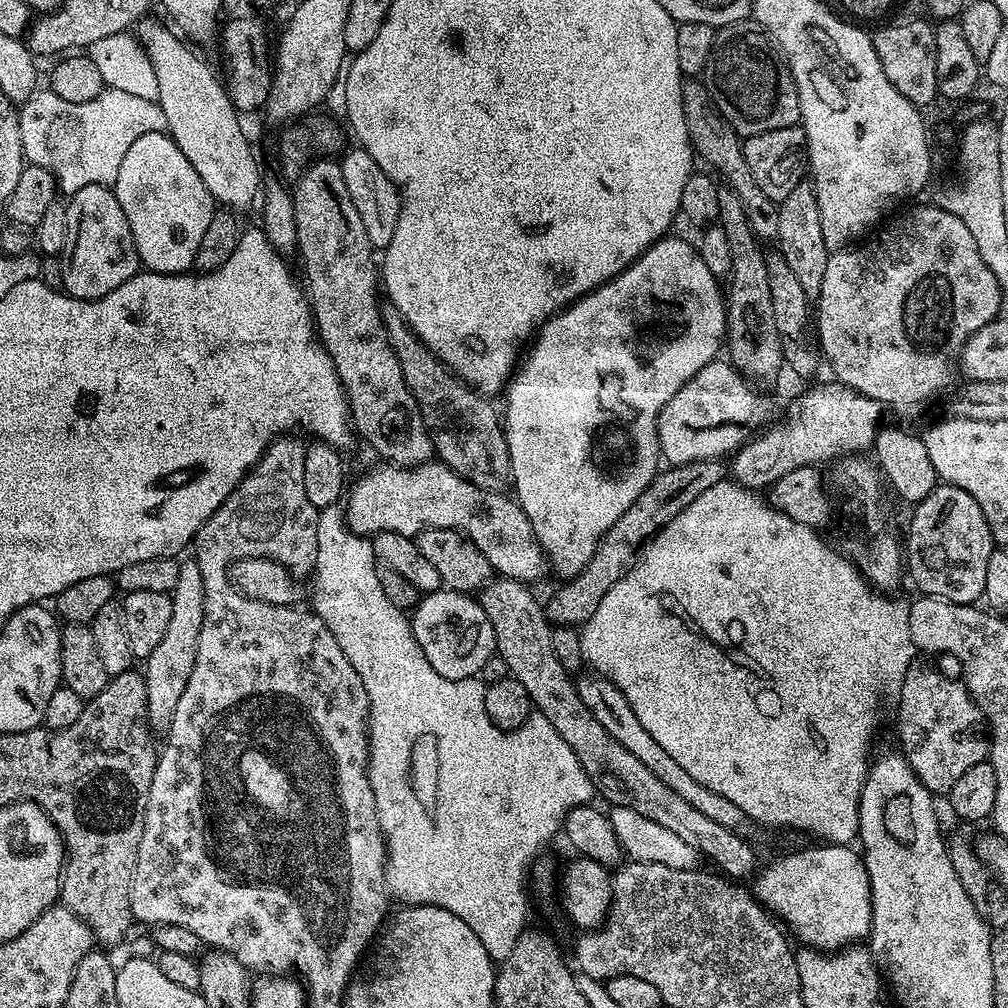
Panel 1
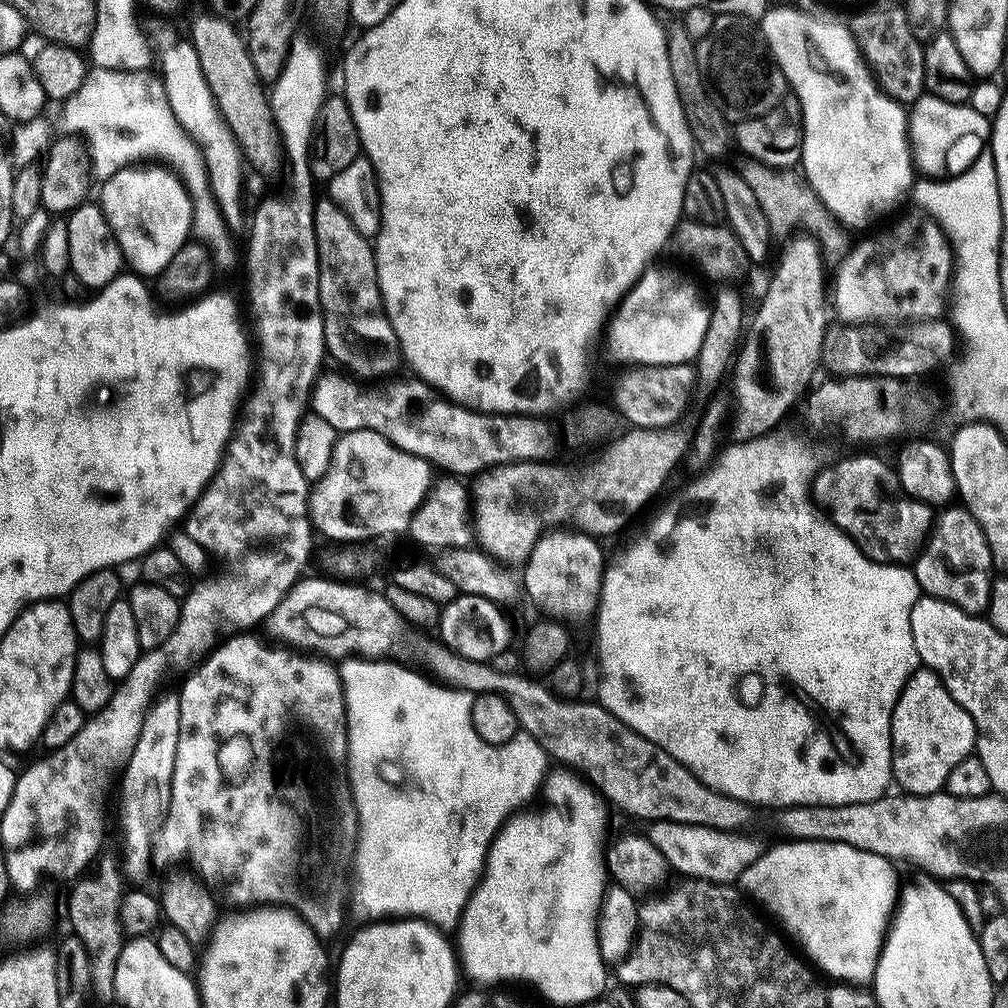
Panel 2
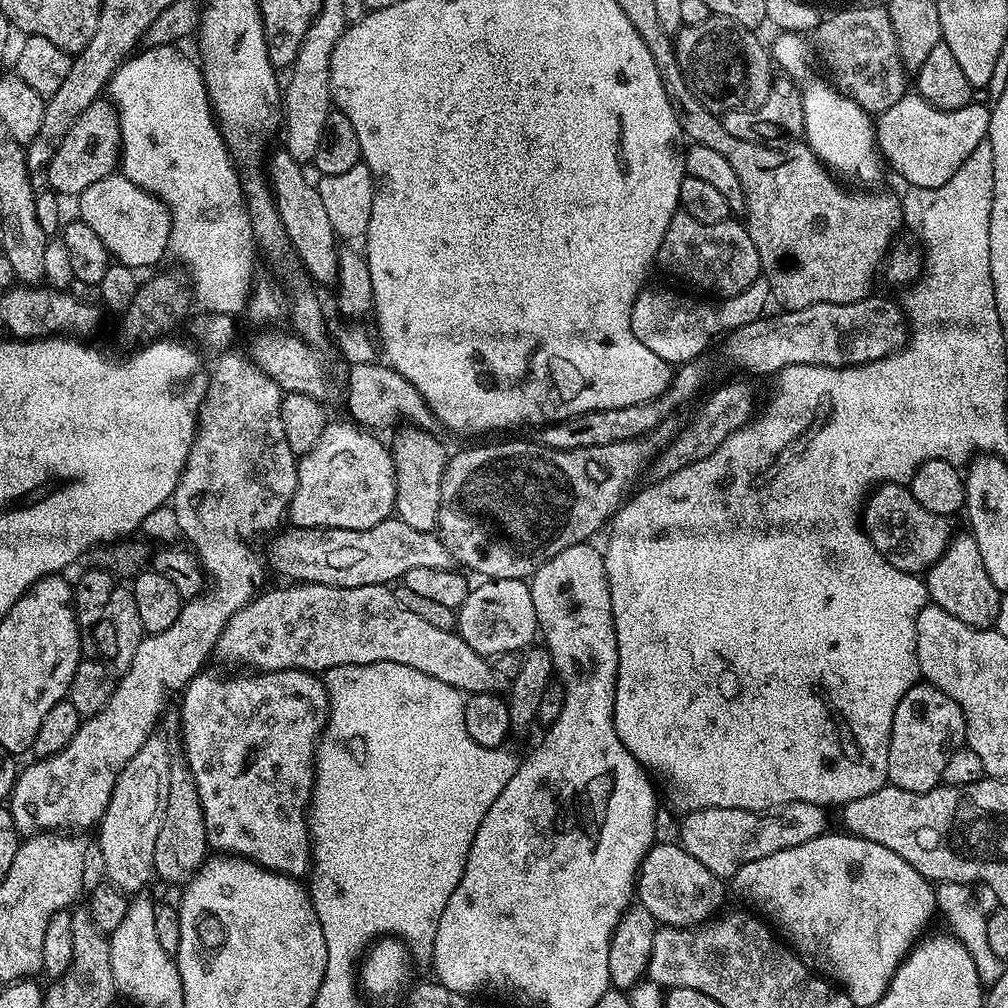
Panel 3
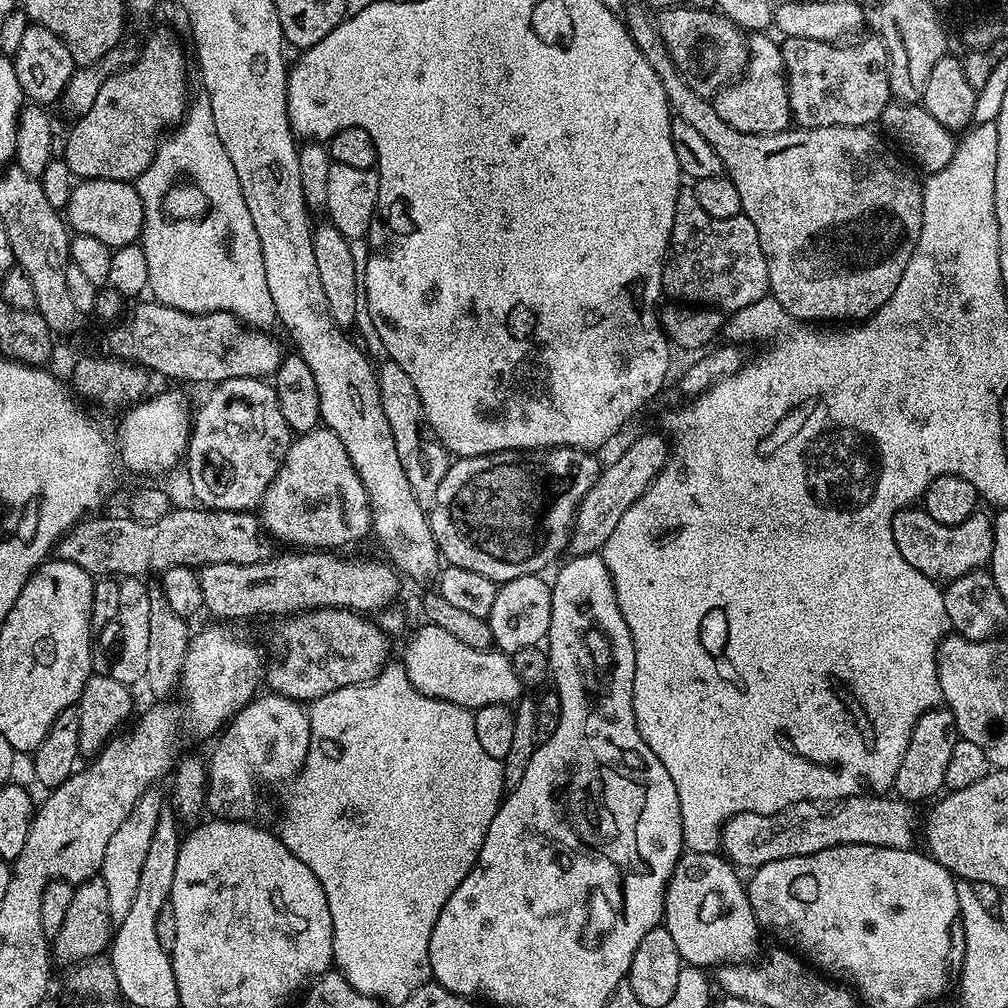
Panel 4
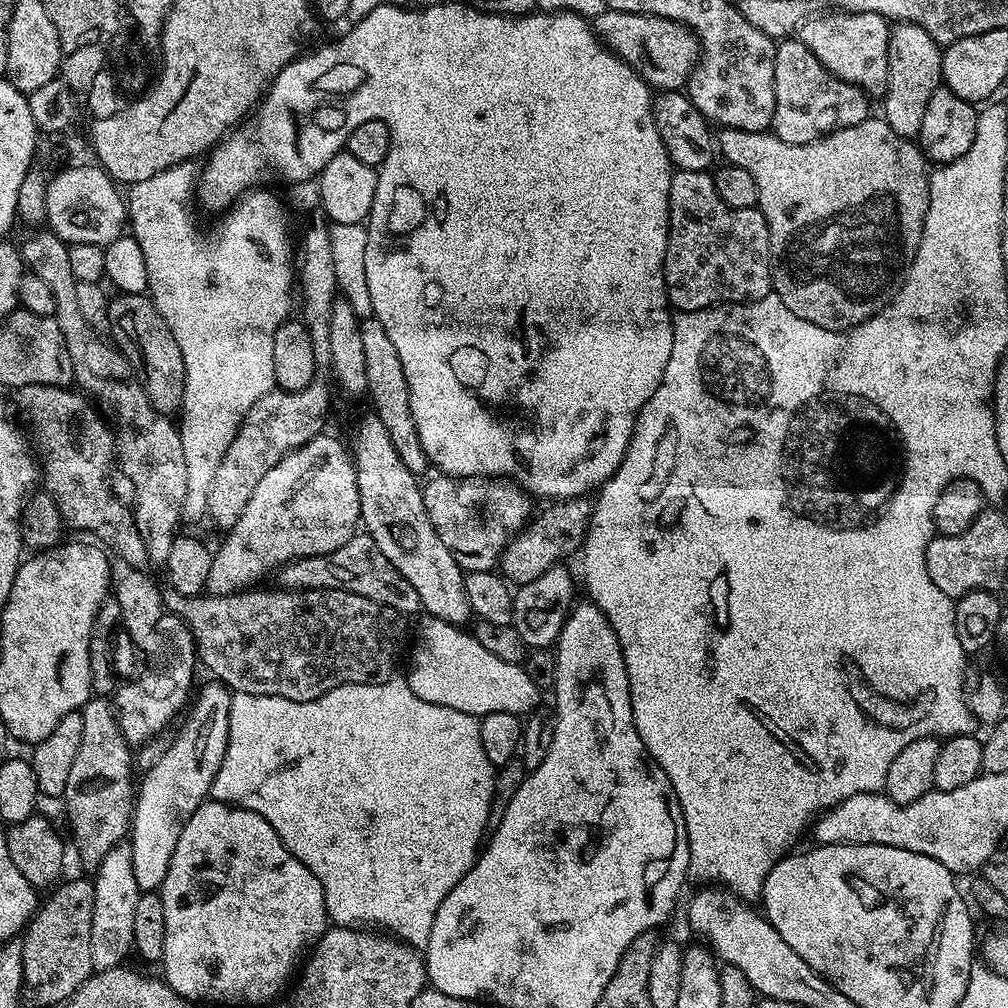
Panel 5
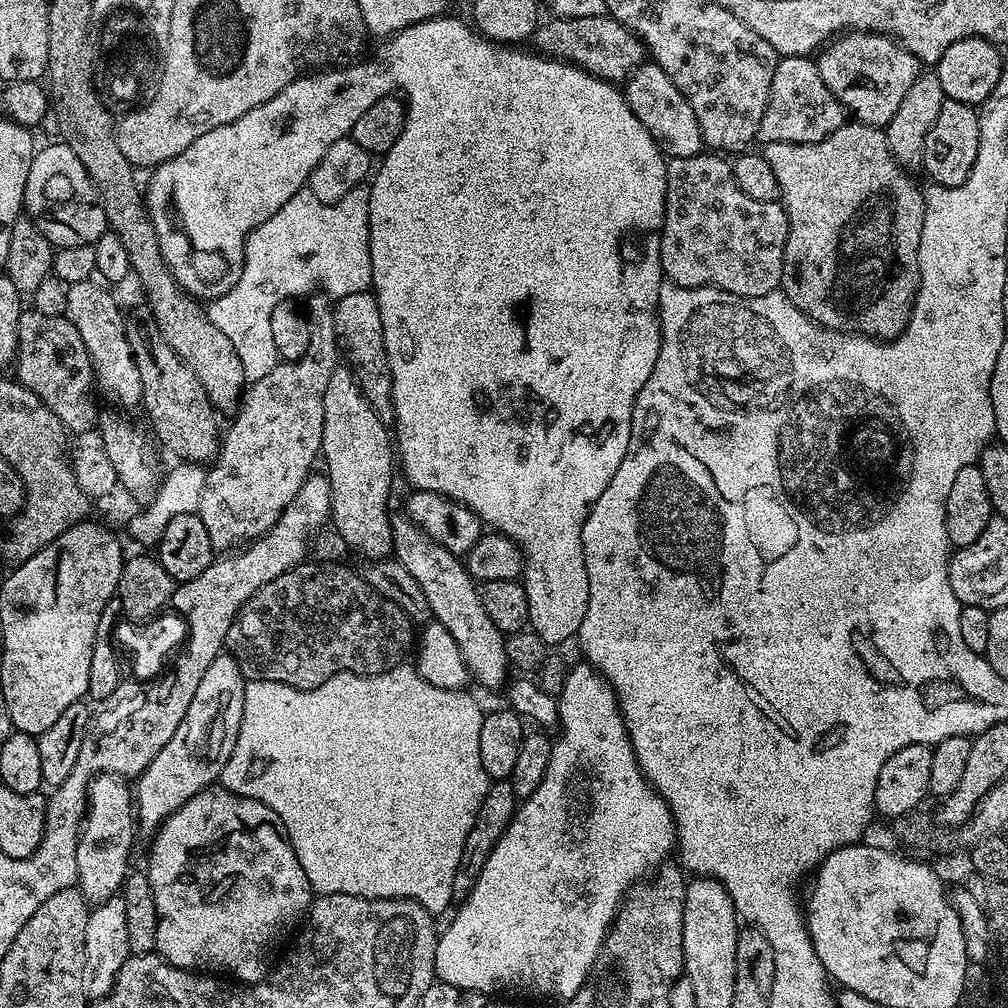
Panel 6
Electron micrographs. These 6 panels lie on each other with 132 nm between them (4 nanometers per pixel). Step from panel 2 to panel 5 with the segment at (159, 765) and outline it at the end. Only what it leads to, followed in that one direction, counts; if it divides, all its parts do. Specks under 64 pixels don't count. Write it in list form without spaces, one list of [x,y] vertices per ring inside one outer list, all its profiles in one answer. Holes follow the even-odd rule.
[[[121,842],[106,854],[94,870],[94,918],[90,918],[90,962],[93,969],[105,972],[108,968],[119,968],[125,963],[128,952],[133,951],[134,909],[138,907],[141,890],[134,878],[132,845]]]

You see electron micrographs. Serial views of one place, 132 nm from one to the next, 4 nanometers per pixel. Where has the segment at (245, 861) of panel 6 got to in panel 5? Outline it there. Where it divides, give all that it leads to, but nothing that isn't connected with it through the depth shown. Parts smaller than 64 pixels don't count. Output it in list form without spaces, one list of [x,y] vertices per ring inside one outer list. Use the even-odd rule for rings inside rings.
[[[211,798],[205,799],[190,814],[186,826],[182,826],[178,846],[174,846],[174,858],[170,858],[170,870],[158,891],[166,918],[162,979],[177,994],[193,1002],[268,1004],[272,999],[275,1001],[292,967],[294,972],[306,950],[311,949],[330,924],[322,882],[289,856],[282,838],[264,823],[262,814]]]

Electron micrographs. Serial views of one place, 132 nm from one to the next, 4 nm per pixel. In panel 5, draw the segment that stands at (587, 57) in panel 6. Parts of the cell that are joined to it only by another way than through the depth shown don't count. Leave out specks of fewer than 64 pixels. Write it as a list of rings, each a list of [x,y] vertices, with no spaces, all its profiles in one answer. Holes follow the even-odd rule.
[[[608,8],[594,19],[594,31],[608,51],[640,73],[640,77],[656,90],[683,89],[700,60],[700,43],[696,35],[670,18]]]

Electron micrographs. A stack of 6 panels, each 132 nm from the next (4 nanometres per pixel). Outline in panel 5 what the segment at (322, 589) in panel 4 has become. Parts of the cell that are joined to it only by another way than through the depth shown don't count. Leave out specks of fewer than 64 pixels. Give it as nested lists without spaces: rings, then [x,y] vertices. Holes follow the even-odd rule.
[[[357,534],[346,542],[346,546],[338,546],[329,556],[307,556],[301,560],[291,560],[279,569],[278,577],[285,589],[303,590],[306,588],[341,588],[354,594],[362,594],[362,598],[370,598],[374,602],[382,602],[382,606],[390,606],[405,614],[421,611],[418,590],[390,566],[386,554],[378,550],[378,542],[366,534]]]

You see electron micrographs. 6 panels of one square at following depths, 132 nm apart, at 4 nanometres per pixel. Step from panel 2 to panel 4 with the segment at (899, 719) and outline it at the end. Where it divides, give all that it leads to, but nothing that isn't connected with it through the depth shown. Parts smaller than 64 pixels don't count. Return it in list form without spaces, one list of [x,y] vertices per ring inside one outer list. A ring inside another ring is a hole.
[[[947,706],[931,708],[922,718],[918,718],[918,722],[910,734],[906,754],[902,754],[902,766],[898,766],[894,785],[895,795],[899,799],[909,802],[928,799],[931,801],[944,788],[946,766],[950,763],[950,754],[954,751],[957,739],[954,714]]]

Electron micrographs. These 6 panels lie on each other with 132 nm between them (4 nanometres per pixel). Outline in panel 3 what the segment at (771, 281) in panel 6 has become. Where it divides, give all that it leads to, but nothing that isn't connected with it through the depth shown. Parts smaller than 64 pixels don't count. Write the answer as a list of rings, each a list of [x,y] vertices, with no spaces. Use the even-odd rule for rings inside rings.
[[[677,210],[670,226],[666,230],[666,238],[662,238],[662,246],[658,257],[659,267],[664,267],[672,276],[677,276],[684,284],[697,288],[700,292],[713,292],[716,298],[731,298],[741,296],[752,287],[753,282],[761,279],[758,246],[754,246],[754,238],[749,234],[743,223],[735,224],[735,219],[729,218],[717,224],[698,222],[698,218],[690,218],[690,214]]]

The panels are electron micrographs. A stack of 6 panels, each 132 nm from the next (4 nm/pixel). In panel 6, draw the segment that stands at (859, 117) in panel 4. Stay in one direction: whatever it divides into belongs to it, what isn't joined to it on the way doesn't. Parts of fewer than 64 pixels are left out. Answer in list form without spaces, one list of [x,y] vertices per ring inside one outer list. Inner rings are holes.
[[[780,56],[777,59],[766,114],[762,114],[756,135],[761,145],[774,142],[822,142],[822,138],[834,134],[834,130],[838,130],[845,122],[844,108],[838,98],[826,90],[826,82],[822,82],[822,74],[818,74],[818,66],[812,56]]]

